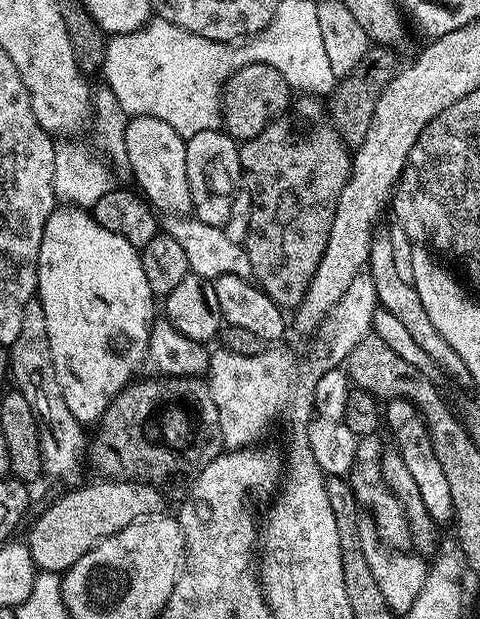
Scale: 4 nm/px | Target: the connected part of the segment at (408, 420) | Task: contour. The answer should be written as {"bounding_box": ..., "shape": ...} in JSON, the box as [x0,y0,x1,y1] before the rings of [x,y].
{"bounding_box":[383,399,454,525],"shape":[[[390,399],[383,407],[383,423],[393,434],[392,446],[399,457],[403,457],[403,465],[407,465],[415,486],[419,489],[419,497],[423,500],[423,506],[427,513],[431,513],[434,524],[441,525],[454,518],[453,502],[451,501],[451,488],[447,477],[443,474],[443,468],[439,466],[439,460],[435,458],[435,449],[431,445],[431,437],[427,433],[427,427],[417,412],[417,406],[407,402],[406,399]]]}

